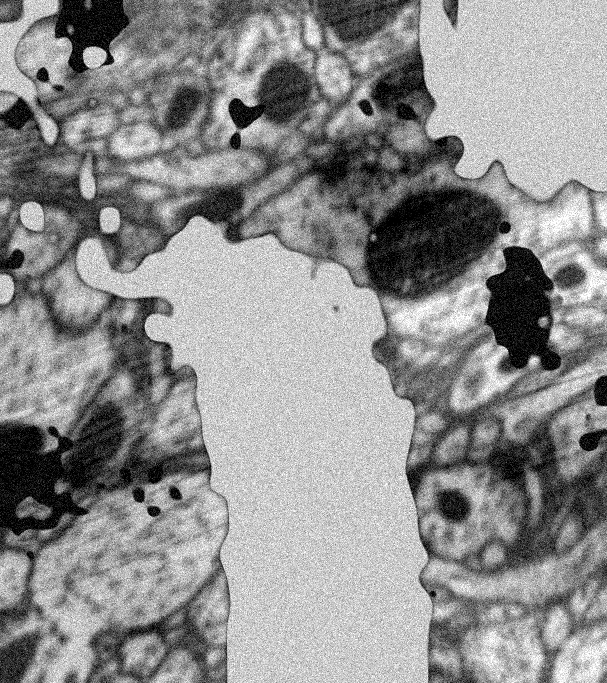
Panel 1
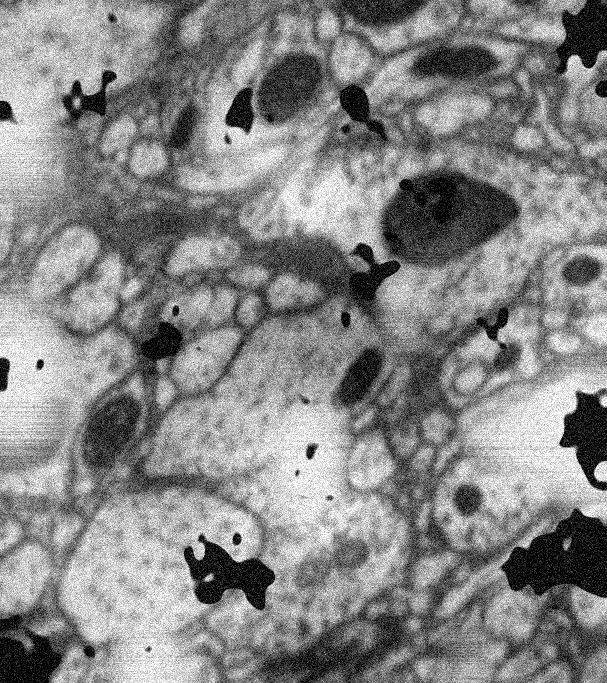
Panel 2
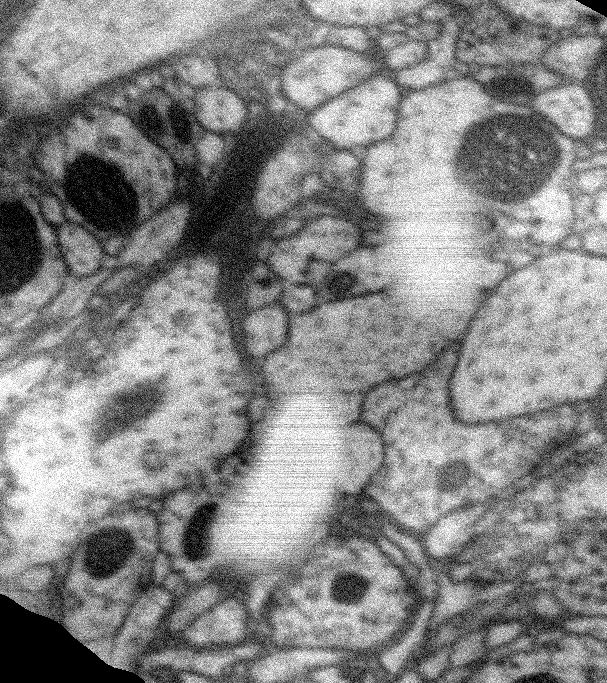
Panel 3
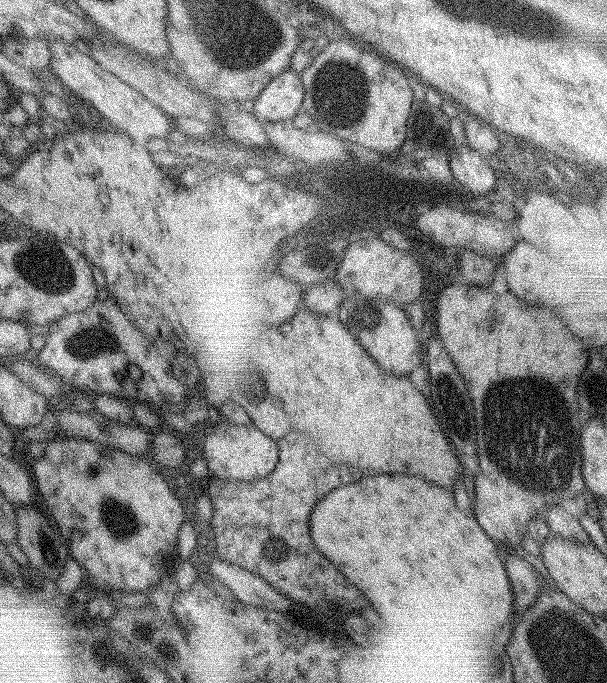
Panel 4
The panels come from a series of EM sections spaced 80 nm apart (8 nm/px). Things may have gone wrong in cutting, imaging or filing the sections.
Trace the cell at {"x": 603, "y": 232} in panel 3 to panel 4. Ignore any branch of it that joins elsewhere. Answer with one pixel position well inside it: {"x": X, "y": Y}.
{"x": 523, "y": 579}

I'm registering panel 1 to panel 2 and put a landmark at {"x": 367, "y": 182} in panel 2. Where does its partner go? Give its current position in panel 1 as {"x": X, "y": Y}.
{"x": 358, "y": 215}

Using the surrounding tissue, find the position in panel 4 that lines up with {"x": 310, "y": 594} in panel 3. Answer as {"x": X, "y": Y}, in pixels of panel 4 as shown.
{"x": 97, "y": 477}

